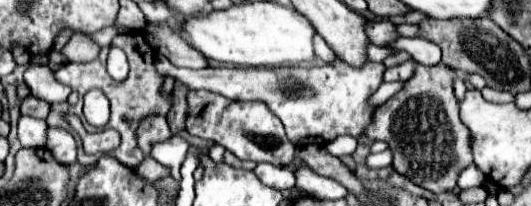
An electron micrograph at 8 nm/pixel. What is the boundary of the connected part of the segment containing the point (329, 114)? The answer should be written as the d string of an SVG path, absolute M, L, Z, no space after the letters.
M155 54L155 68L161 76L171 76L187 88L217 92L231 100L259 100L283 122L289 142L305 144L311 138L321 138L331 142L337 136L349 134L361 138L365 128L373 120L377 106L369 104L369 98L377 92L383 82L385 66L379 62L365 62L361 68L353 68L335 56L333 62L325 66L279 66L279 68L225 68L207 66L201 70L177 68L161 54Z

